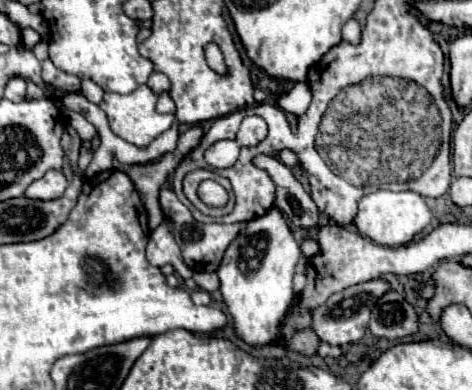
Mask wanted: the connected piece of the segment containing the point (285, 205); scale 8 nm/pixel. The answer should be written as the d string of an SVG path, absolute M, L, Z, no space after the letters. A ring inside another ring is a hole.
M258 154L252 158L252 164L266 170L276 186L276 206L288 216L294 226L310 230L318 226L318 206L312 202L304 186L294 178L292 170L282 164L278 156Z

